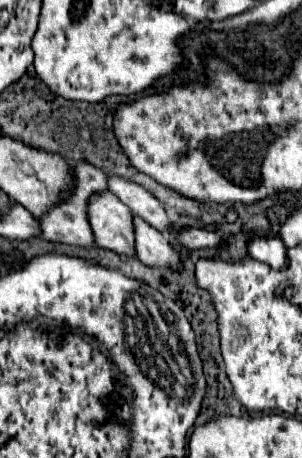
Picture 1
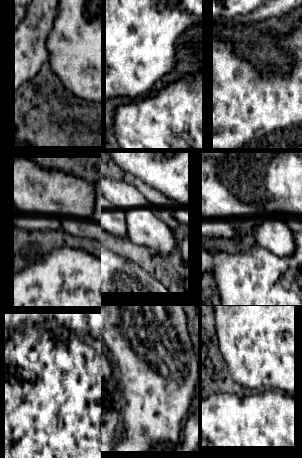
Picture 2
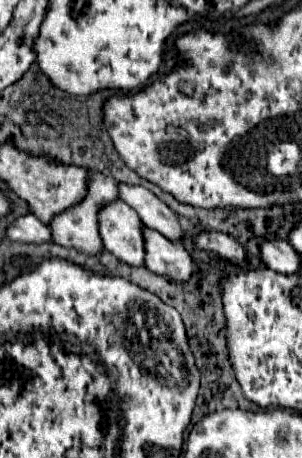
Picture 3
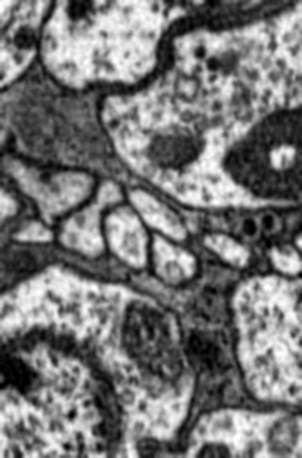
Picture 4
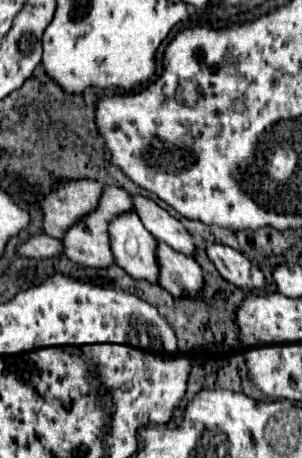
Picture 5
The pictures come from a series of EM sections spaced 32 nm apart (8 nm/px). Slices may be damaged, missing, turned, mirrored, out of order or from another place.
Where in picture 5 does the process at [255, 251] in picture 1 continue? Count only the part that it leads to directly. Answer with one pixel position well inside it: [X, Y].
[289, 278]

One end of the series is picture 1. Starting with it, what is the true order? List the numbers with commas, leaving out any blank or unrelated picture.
1, 2, 3, 4, 5

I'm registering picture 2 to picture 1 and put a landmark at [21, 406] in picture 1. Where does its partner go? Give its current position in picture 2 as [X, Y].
[25, 410]

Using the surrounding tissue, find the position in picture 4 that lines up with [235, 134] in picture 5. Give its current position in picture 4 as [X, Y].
[234, 125]

